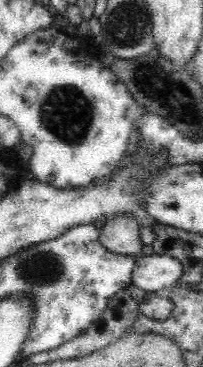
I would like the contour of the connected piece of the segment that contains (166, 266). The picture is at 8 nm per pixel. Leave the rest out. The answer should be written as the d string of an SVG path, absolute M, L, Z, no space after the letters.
M166 255L136 256L136 265L131 273L131 285L140 289L143 294L164 293L182 275L182 264Z

